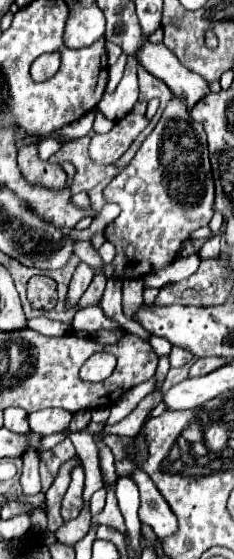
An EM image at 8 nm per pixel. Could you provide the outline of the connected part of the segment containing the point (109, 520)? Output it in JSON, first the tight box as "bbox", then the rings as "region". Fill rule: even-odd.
{"bbox":[92,489,126,533],"region":[[[106,489],[108,495],[106,495],[106,507],[102,509],[100,515],[94,515],[92,517],[92,525],[94,523],[104,523],[104,525],[110,525],[114,529],[118,529],[120,533],[126,533],[126,527],[124,527],[124,519],[122,519],[122,513],[118,509],[118,503],[116,503],[116,495],[114,495],[114,489]]]}

